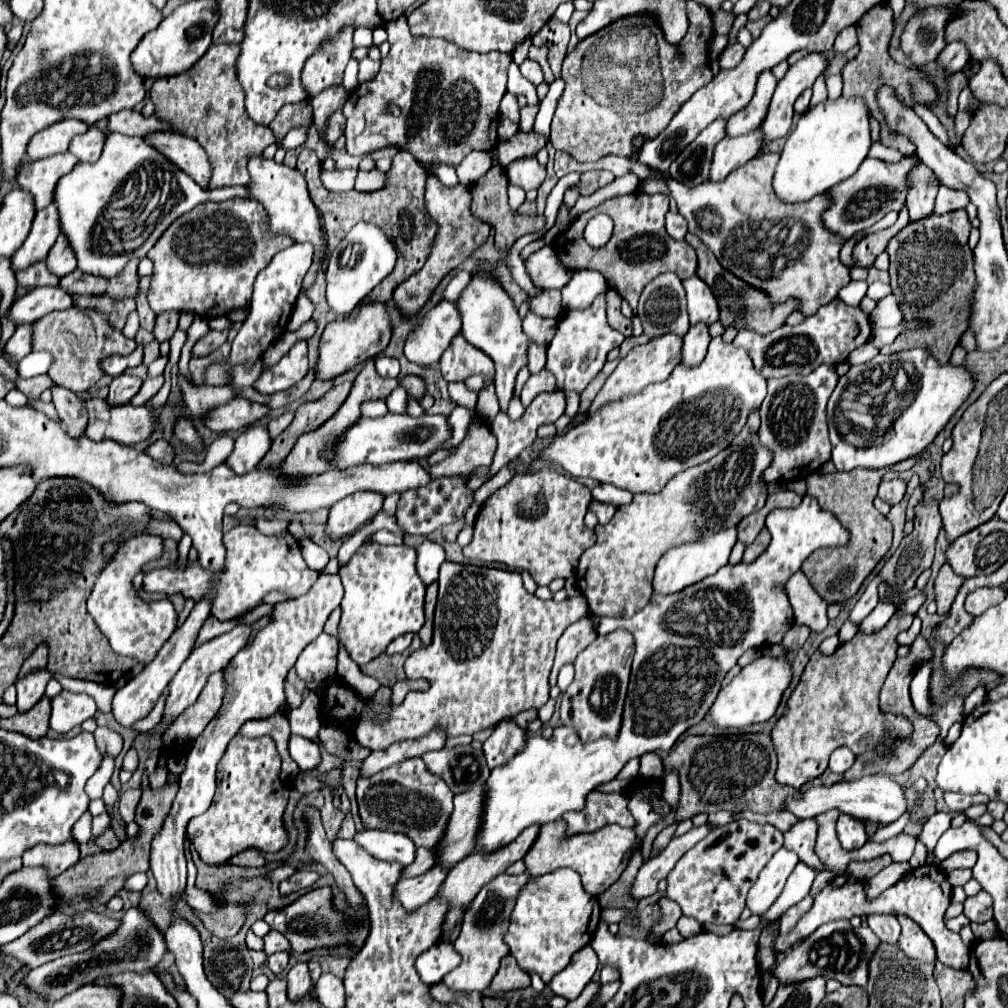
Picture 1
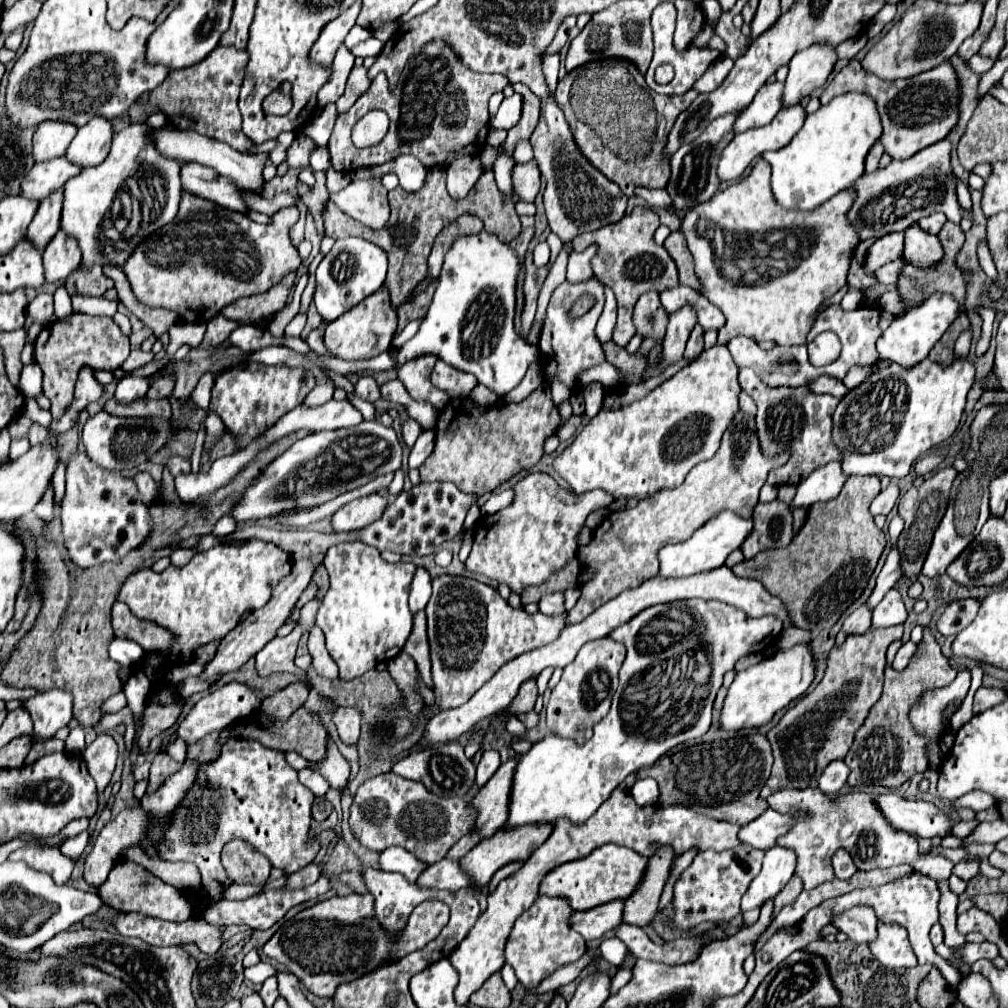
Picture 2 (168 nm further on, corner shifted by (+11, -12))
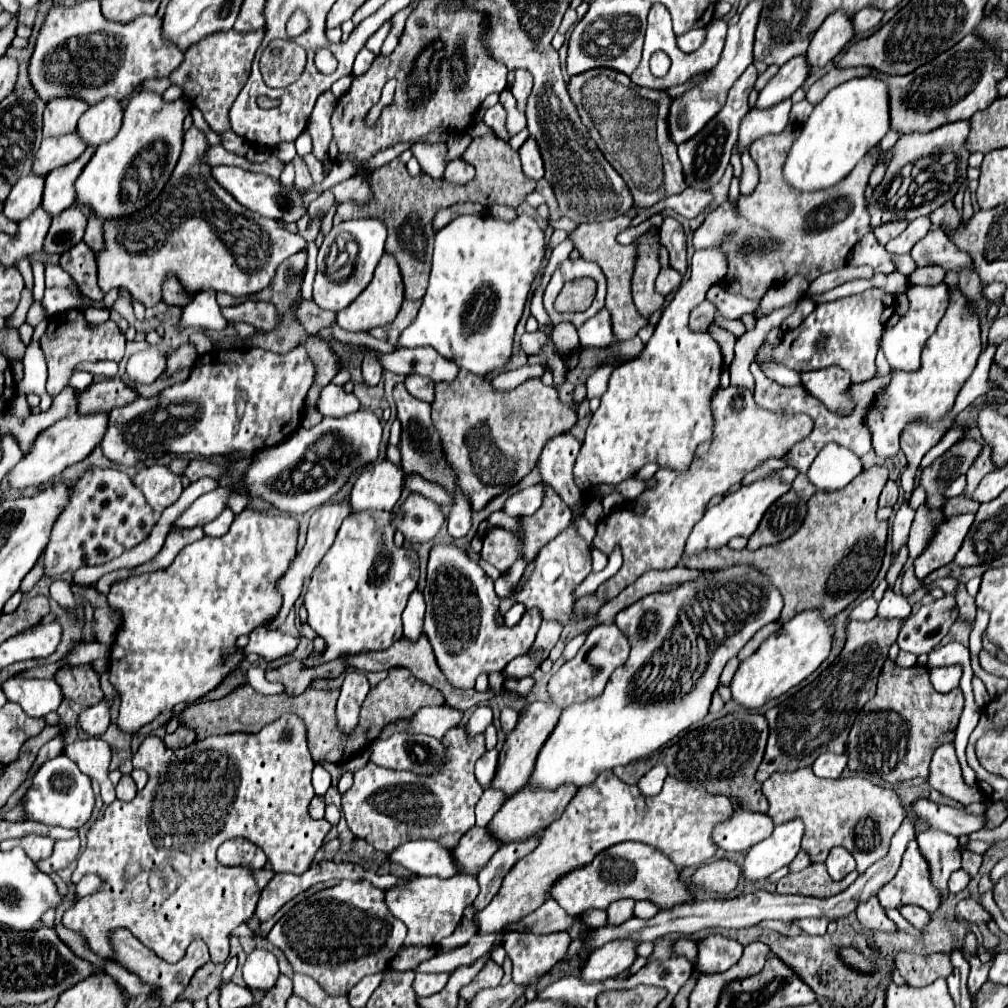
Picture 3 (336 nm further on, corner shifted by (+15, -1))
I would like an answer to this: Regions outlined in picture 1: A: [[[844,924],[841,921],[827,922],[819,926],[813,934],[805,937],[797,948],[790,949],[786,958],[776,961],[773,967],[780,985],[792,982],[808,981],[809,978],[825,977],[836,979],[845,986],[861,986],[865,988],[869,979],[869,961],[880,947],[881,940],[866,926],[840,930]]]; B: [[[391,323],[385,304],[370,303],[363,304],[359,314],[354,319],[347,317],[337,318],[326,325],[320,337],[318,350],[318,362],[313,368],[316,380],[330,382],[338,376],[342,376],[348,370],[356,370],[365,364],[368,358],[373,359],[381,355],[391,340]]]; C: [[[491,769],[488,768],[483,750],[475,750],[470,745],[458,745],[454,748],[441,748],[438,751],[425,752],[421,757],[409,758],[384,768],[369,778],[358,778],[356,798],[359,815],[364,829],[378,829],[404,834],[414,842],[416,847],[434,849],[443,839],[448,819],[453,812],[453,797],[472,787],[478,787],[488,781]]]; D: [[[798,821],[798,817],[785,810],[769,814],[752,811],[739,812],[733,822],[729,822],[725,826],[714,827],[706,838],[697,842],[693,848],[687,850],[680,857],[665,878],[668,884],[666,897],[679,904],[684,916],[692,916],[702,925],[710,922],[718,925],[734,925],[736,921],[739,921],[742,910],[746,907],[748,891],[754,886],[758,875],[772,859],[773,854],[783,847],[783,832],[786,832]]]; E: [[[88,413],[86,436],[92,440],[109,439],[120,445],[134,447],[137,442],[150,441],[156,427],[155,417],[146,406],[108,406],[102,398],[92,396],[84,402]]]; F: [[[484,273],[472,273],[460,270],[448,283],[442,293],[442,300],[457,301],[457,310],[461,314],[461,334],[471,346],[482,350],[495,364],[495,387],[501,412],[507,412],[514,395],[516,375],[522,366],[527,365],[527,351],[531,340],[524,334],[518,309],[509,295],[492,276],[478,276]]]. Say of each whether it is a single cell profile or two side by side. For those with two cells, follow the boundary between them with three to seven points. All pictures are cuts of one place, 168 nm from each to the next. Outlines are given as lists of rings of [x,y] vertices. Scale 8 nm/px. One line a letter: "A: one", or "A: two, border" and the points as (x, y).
A: one
B: one
C: two, border (421, 757), (426, 768), (435, 773), (454, 794)
D: two, border (736, 818), (745, 817), (758, 823), (769, 823), (782, 832)
E: one
F: two, border (474, 274), (464, 287), (457, 300)

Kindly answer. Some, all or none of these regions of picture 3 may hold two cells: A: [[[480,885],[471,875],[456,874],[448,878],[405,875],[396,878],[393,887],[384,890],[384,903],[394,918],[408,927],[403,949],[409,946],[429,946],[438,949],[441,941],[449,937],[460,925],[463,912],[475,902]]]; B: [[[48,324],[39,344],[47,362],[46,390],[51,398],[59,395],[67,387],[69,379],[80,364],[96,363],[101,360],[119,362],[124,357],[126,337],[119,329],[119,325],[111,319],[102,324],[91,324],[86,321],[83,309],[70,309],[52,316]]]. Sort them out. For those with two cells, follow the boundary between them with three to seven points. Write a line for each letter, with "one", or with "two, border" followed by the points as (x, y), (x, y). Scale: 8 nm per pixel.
A: one
B: one

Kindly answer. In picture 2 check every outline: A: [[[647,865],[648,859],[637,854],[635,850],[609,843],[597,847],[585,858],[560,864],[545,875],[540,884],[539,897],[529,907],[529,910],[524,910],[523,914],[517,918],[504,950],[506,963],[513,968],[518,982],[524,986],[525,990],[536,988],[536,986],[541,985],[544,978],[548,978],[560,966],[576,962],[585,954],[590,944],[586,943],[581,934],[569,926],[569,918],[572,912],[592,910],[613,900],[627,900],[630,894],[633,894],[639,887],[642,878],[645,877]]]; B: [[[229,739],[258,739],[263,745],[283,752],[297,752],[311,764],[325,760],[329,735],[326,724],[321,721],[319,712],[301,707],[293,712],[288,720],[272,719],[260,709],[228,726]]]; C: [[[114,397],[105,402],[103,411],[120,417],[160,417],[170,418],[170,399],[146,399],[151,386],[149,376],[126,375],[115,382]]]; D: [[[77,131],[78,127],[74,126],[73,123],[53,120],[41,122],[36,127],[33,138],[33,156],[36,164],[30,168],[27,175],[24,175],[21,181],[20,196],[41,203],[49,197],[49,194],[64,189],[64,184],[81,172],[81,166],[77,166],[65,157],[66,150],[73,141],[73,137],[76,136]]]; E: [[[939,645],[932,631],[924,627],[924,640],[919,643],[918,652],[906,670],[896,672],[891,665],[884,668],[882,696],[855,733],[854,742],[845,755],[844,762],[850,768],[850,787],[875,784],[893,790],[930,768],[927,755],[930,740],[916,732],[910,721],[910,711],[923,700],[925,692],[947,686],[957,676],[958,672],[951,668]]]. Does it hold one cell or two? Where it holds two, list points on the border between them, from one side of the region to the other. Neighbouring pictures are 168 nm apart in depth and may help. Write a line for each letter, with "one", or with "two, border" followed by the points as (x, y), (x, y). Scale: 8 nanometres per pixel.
A: two, border (540, 895), (564, 897), (568, 905), (574, 910)
B: one
C: two, border (114, 396), (121, 402), (128, 402), (137, 398), (145, 399)
D: two, border (64, 156), (61, 155), (36, 162)
E: one

